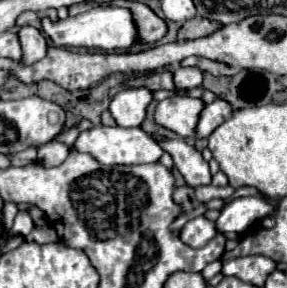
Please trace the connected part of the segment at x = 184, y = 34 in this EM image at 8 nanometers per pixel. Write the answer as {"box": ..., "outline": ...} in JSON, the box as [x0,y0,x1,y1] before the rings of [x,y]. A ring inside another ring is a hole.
{"box":[178,17,222,39],"outline":[[[194,17],[190,21],[186,21],[178,33],[178,39],[200,39],[200,37],[208,37],[214,31],[218,31],[222,25],[204,17]]]}

